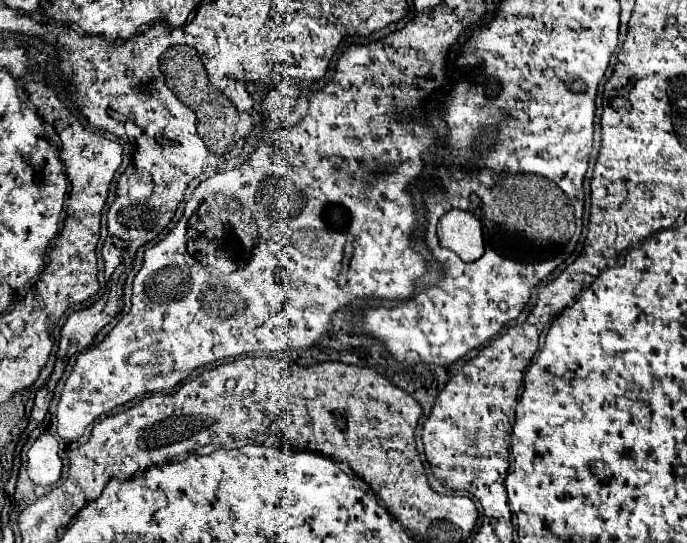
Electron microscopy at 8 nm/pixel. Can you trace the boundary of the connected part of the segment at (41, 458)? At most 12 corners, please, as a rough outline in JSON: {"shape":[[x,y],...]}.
{"shape":[[44,432],[28,450],[32,482],[62,476],[58,440]]}

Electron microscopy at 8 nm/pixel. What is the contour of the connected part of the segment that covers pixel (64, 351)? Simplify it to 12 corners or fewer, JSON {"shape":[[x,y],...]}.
{"shape":[[108,299],[68,316],[58,358],[70,358],[94,342],[114,314]]}

